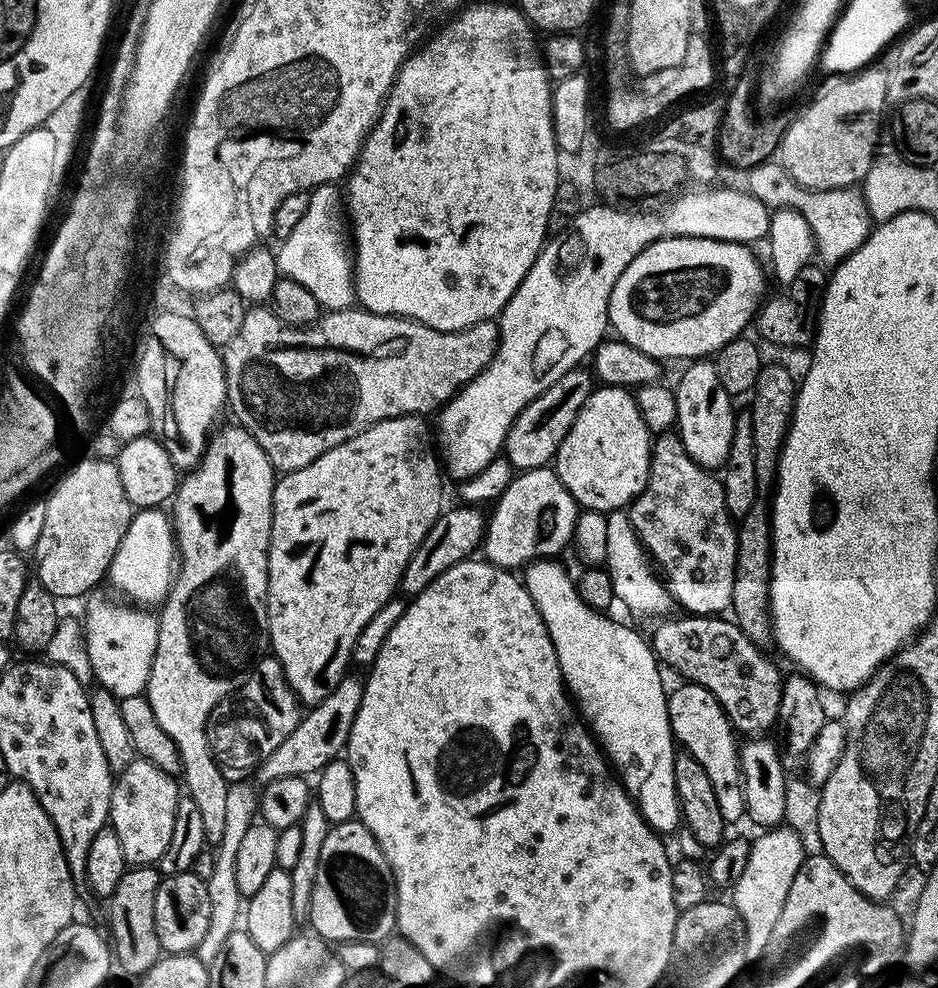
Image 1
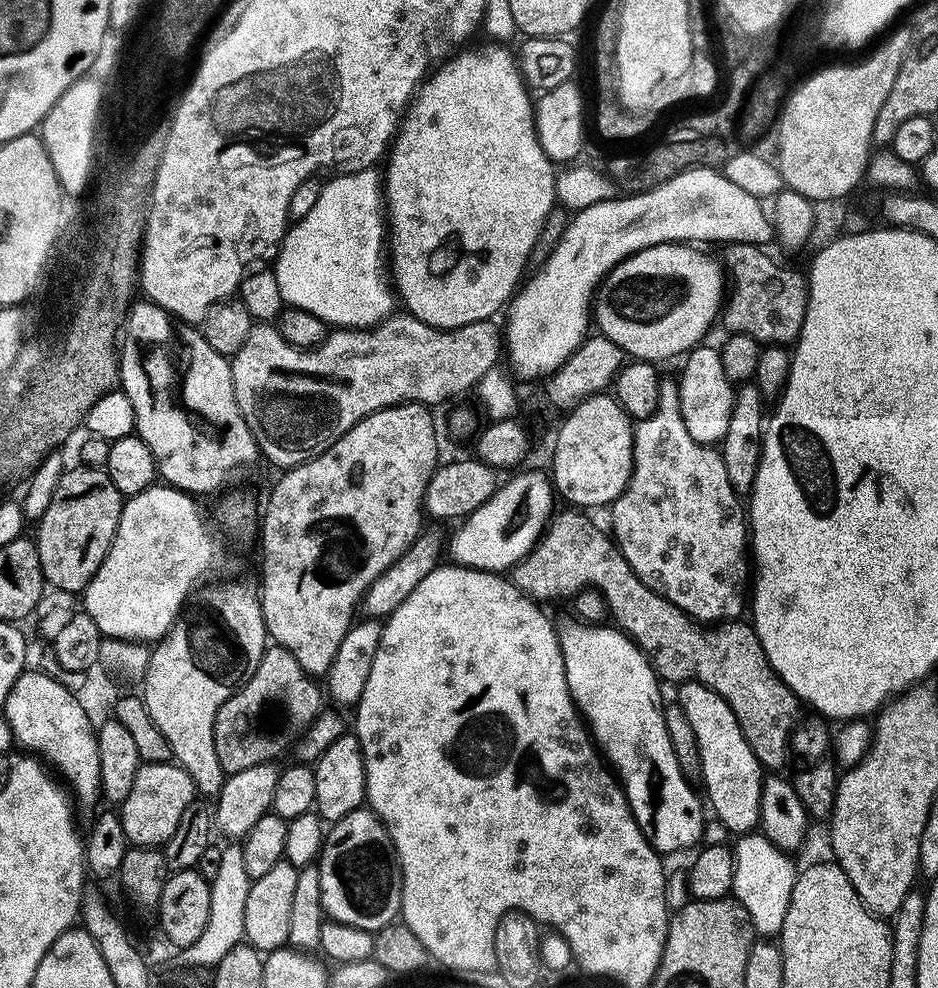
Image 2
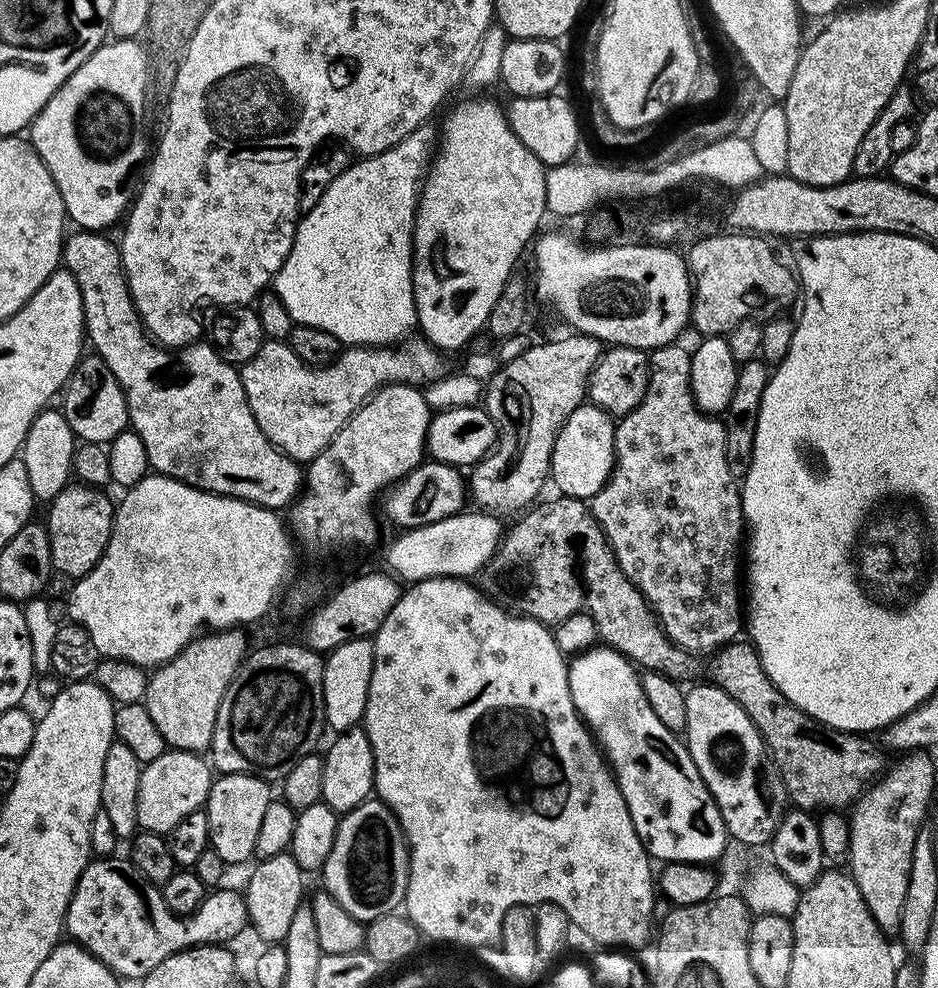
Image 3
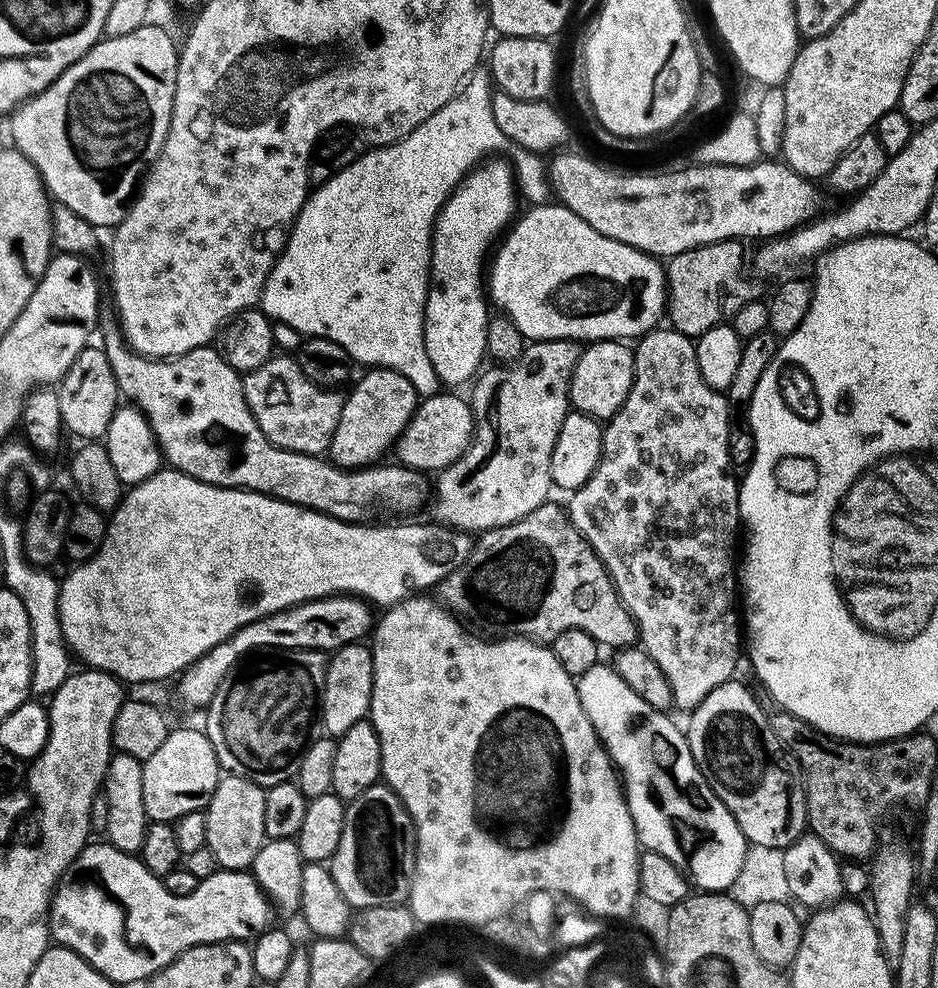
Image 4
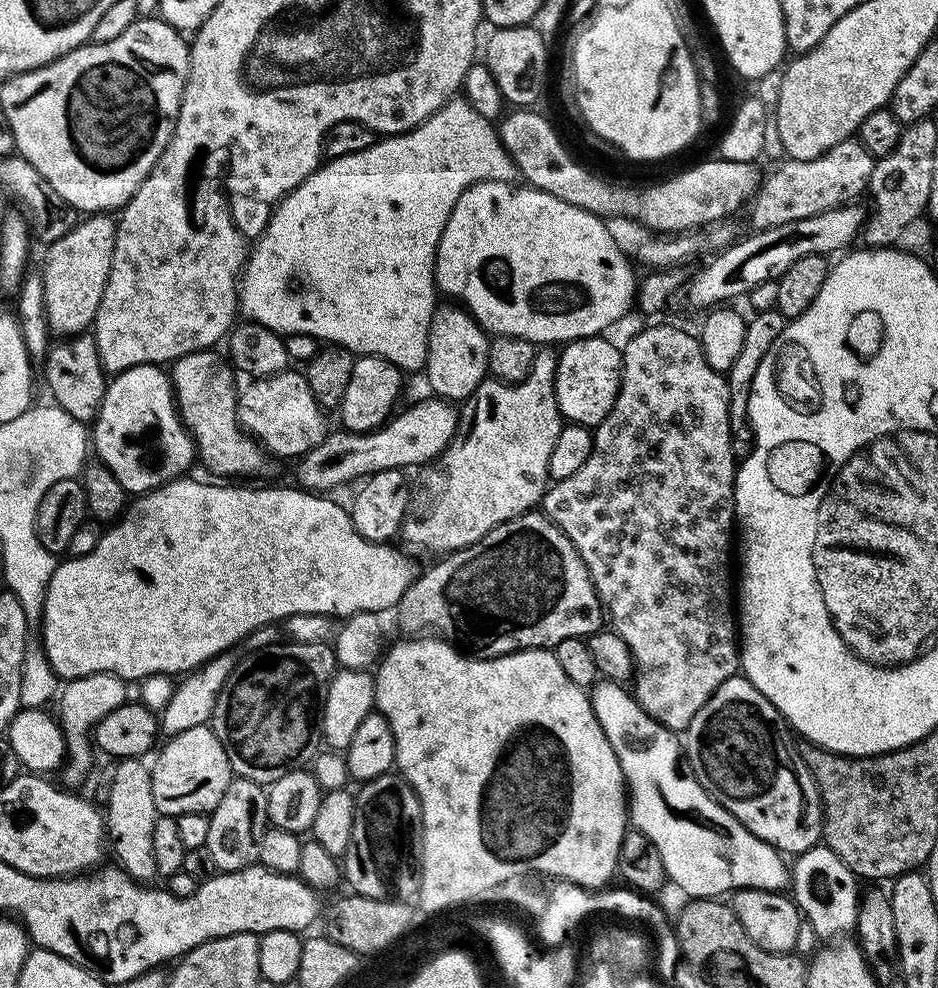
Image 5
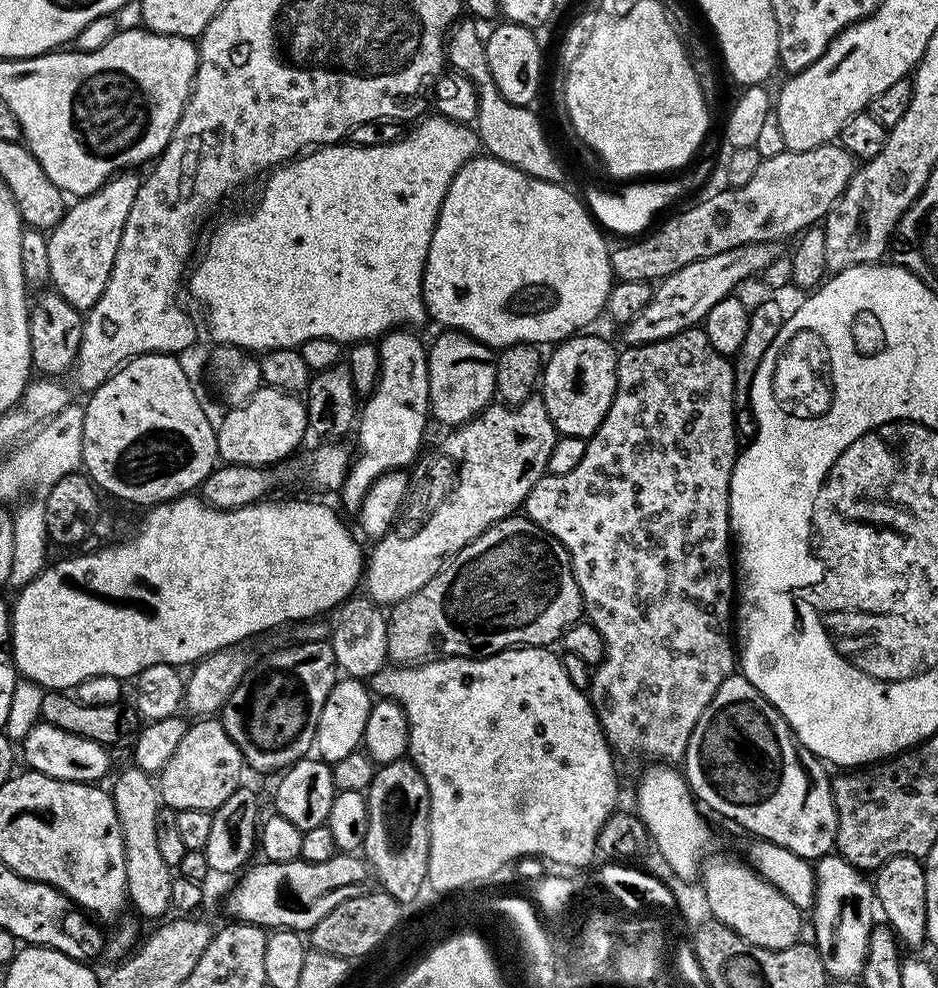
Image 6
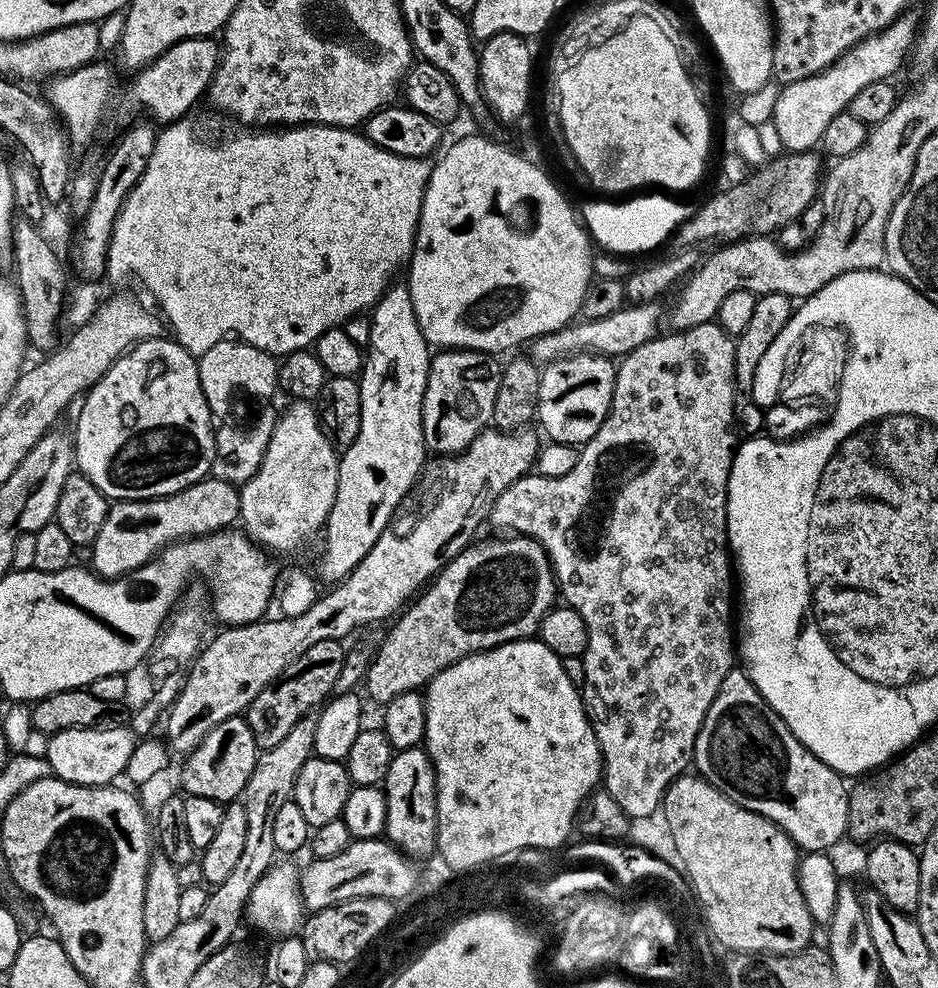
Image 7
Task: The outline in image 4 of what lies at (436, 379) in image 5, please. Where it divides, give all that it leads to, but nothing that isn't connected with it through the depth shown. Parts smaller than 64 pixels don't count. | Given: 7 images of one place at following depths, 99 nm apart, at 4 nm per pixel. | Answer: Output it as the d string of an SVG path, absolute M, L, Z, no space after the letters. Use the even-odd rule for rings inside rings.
M496 158L473 168L436 216L436 225L432 228L432 279L424 311L424 341L441 385L467 385L481 371L480 363L486 360L486 326L490 319L484 277L486 261L517 215L516 200L518 185L514 173L503 159Z

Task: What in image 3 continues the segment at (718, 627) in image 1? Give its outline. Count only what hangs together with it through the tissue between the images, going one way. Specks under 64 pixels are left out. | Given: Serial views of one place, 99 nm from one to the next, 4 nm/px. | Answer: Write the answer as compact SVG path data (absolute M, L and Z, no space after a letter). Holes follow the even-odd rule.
M557 495L557 500L548 500L545 504L537 503L529 507L519 517L520 521L512 529L503 533L496 552L484 564L478 573L478 587L489 600L541 624L554 626L570 614L587 611L600 631L600 640L607 647L621 652L633 665L651 672L661 672L673 678L681 678L688 672L689 653L673 642L660 627L652 605L626 578L618 566L608 539L598 522L592 517L591 507L585 501L575 500L572 496ZM737 638L721 648L715 657L711 683L726 690L762 734L776 769L790 793L790 800L799 811L848 810L868 791L870 785L885 771L885 749L875 739L854 732L839 732L818 724L798 706L794 706L770 682L770 674L762 666L760 656L751 642Z

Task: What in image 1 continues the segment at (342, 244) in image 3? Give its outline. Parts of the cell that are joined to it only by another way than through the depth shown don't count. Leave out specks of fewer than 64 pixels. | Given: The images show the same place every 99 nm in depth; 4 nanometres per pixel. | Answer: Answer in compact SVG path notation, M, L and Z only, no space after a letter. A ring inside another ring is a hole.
M332 184L311 189L306 215L285 240L279 241L276 252L281 277L298 282L298 286L306 286L324 310L350 308L354 304L354 260L342 219L342 196L334 189Z

